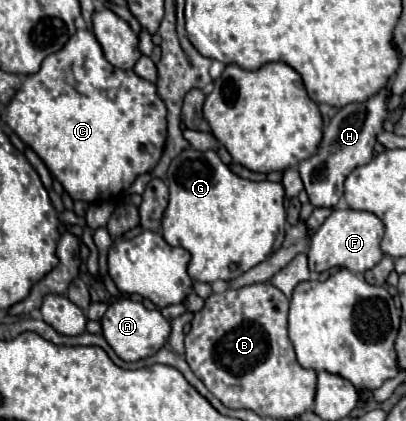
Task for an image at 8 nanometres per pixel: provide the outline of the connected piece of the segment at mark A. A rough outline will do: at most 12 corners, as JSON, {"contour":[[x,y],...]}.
{"contour":[[122,299],[100,319],[122,361],[162,349],[170,323],[156,309]]}

